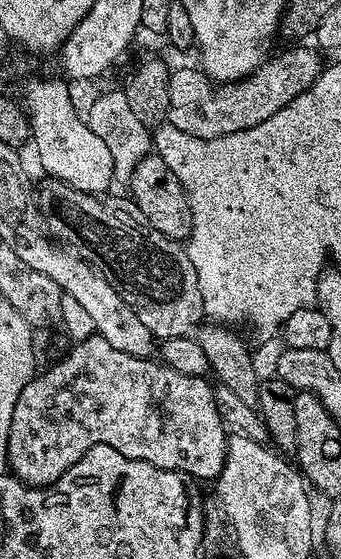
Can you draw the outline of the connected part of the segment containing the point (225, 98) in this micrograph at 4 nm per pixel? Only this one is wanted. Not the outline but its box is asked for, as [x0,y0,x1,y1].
[167,44,323,138]

